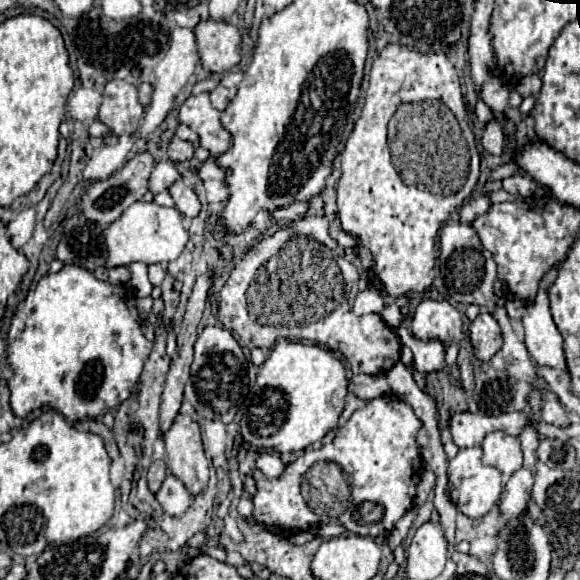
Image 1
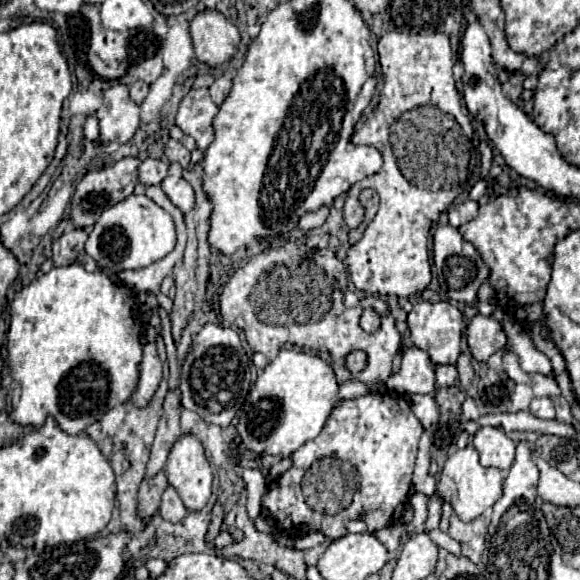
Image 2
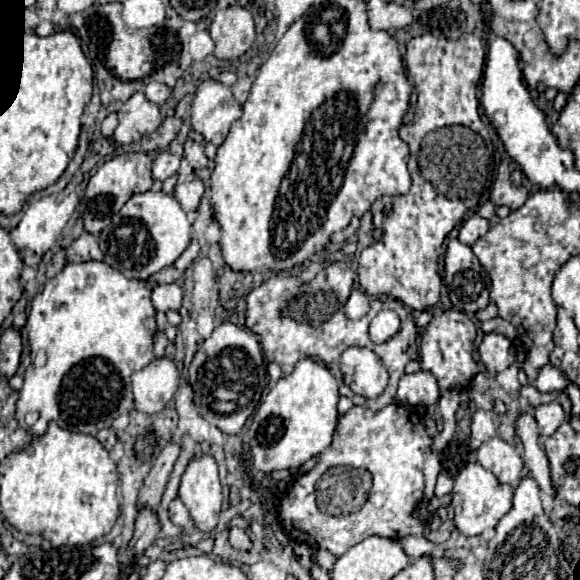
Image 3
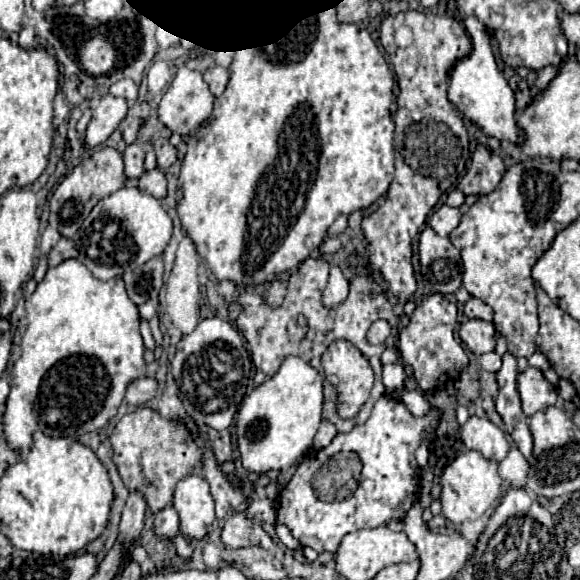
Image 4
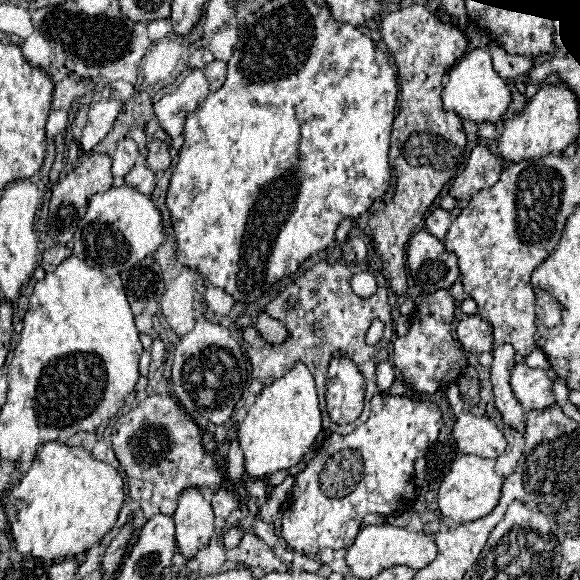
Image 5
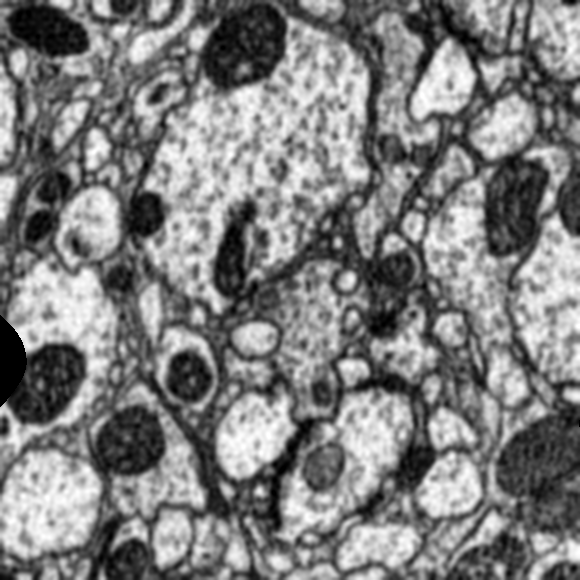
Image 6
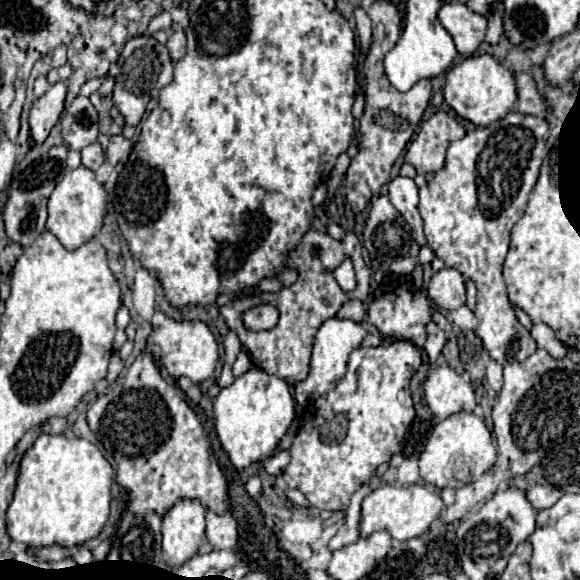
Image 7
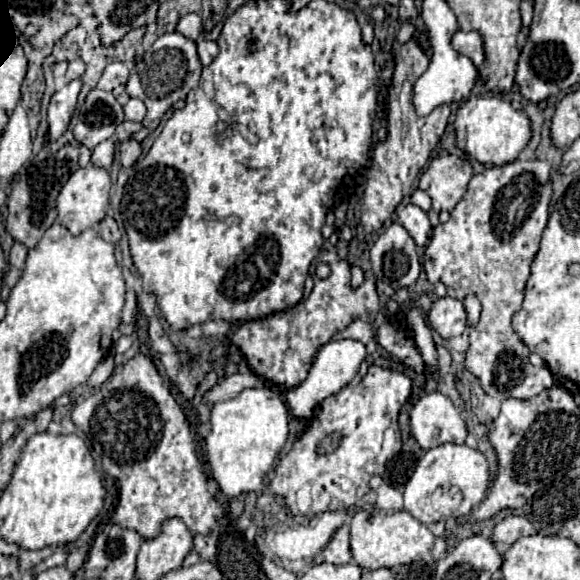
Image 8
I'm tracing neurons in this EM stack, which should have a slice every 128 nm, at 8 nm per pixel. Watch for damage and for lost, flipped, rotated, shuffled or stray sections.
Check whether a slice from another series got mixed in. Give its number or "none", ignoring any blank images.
none

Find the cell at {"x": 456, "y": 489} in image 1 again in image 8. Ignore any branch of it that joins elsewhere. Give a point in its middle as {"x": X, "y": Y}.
{"x": 452, "y": 464}

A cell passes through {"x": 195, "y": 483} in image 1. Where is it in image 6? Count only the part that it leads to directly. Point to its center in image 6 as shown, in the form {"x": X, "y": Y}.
{"x": 172, "y": 535}

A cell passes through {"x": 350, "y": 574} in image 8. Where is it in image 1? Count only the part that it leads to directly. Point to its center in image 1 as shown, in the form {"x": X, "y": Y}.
{"x": 427, "y": 554}

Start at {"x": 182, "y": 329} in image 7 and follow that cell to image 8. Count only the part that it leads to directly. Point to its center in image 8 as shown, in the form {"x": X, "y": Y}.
{"x": 160, "y": 343}

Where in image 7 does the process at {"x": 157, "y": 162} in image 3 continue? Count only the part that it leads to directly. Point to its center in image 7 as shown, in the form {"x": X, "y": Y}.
{"x": 81, "y": 122}

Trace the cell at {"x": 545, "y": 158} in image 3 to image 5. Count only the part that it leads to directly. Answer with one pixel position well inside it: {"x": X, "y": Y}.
{"x": 475, "y": 92}

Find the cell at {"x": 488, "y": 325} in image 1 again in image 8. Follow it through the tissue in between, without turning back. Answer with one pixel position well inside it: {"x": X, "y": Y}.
{"x": 448, "y": 319}

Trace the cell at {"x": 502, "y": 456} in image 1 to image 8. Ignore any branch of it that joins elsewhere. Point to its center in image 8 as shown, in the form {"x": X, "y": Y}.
{"x": 435, "y": 420}

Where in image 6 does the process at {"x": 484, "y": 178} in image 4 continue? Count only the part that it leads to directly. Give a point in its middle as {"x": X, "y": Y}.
{"x": 456, "y": 164}

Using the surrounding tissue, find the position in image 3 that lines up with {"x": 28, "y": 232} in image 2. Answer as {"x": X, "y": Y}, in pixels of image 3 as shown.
{"x": 47, "y": 229}

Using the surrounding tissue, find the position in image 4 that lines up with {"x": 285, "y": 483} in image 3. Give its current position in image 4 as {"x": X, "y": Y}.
{"x": 276, "y": 476}

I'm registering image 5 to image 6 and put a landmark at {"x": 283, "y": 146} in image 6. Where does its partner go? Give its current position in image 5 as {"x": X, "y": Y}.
{"x": 306, "y": 149}

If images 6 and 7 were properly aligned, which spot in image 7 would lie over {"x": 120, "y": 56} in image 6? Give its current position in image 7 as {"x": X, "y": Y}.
{"x": 104, "y": 37}

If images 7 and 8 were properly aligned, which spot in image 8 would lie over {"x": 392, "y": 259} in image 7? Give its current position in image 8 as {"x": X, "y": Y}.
{"x": 399, "y": 286}

